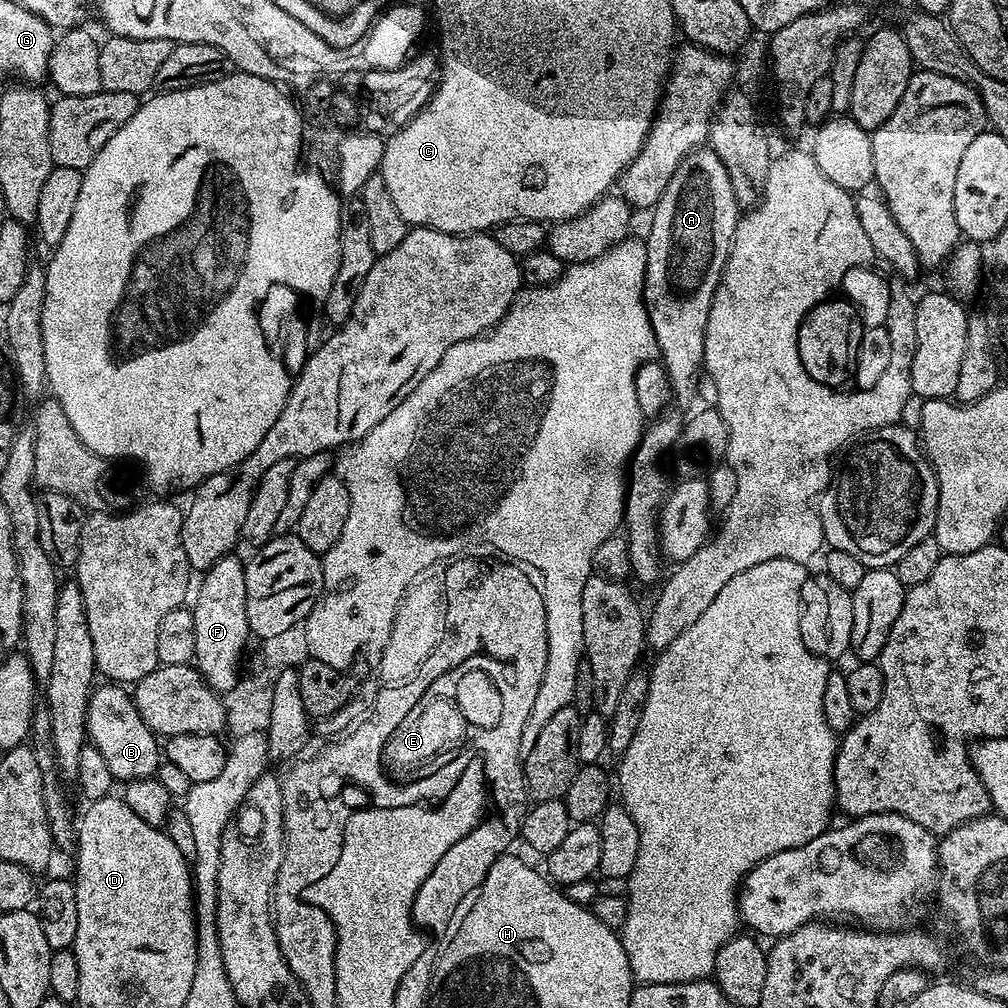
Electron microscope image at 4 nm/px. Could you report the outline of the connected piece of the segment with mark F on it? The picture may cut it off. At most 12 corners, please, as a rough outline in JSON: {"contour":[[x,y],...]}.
{"contour":[[245,561],[195,589],[194,666],[215,692],[242,679],[250,641]]}

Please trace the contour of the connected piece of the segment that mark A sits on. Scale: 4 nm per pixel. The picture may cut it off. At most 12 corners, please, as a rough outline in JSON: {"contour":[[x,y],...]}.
{"contour":[[711,146],[651,209],[644,311],[671,391],[702,380],[742,215]]}

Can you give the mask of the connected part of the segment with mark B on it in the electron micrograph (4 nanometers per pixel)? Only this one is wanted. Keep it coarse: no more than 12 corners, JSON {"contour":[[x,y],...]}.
{"contour":[[93,687],[86,736],[113,781],[147,780],[162,761],[135,699]]}

